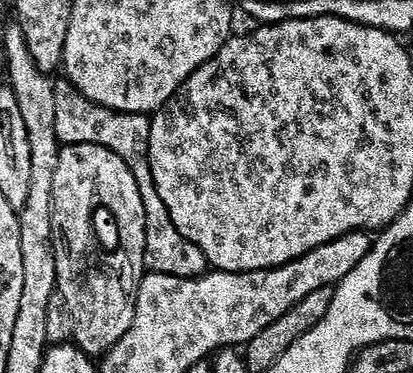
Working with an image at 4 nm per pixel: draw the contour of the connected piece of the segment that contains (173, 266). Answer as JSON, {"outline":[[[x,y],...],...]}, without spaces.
{"outline":[[[61,81],[55,86],[55,133],[63,145],[70,143],[103,145],[103,149],[111,149],[111,153],[127,161],[131,173],[135,173],[135,181],[139,185],[139,193],[145,206],[147,217],[145,265],[150,272],[180,279],[200,279],[210,270],[204,253],[194,243],[187,241],[187,237],[183,237],[179,229],[175,229],[175,221],[171,221],[171,213],[167,213],[167,205],[163,205],[155,189],[149,164],[150,116],[125,115],[121,111],[100,107],[95,101],[83,97],[83,93],[76,91],[72,83]]]}

